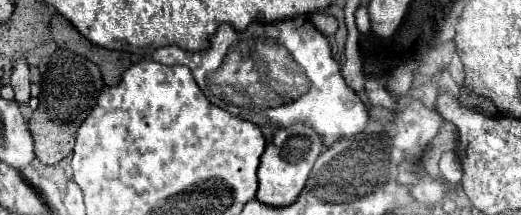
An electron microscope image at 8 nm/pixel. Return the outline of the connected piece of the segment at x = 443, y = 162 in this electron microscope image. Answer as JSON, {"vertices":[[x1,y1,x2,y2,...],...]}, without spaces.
{"vertices":[[448,151,442,159,440,159,440,171,442,171,442,177,450,183,458,183,460,177,462,177,462,165,456,157,454,151]]}

